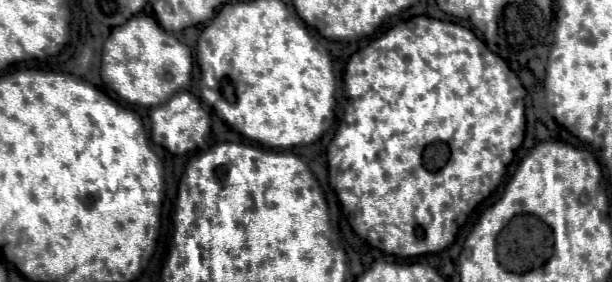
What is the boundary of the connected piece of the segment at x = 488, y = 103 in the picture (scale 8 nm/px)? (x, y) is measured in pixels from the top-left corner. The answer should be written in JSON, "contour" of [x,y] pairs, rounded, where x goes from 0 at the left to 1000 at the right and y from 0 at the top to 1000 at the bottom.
{"contour":[[[680,57],[670,71],[660,71],[634,103],[619,131],[613,135],[592,177],[585,177],[569,234],[560,270],[560,319],[549,323],[551,358],[578,358],[569,379],[570,418],[578,426],[559,426],[546,482],[546,496],[536,511],[536,624],[539,652],[552,688],[552,709],[559,723],[559,745],[575,801],[575,816],[595,844],[605,872],[657,908],[657,915],[673,915],[673,908],[690,908],[690,901],[709,901],[722,894],[732,879],[742,844],[748,809],[765,780],[768,752],[788,716],[796,709],[822,642],[828,599],[835,582],[846,518],[855,507],[858,475],[858,376],[856,376],[856,305],[850,298],[846,270],[830,241],[817,199],[801,184],[788,142],[778,135],[778,121],[752,85],[742,78],[725,78],[699,57]]]}

